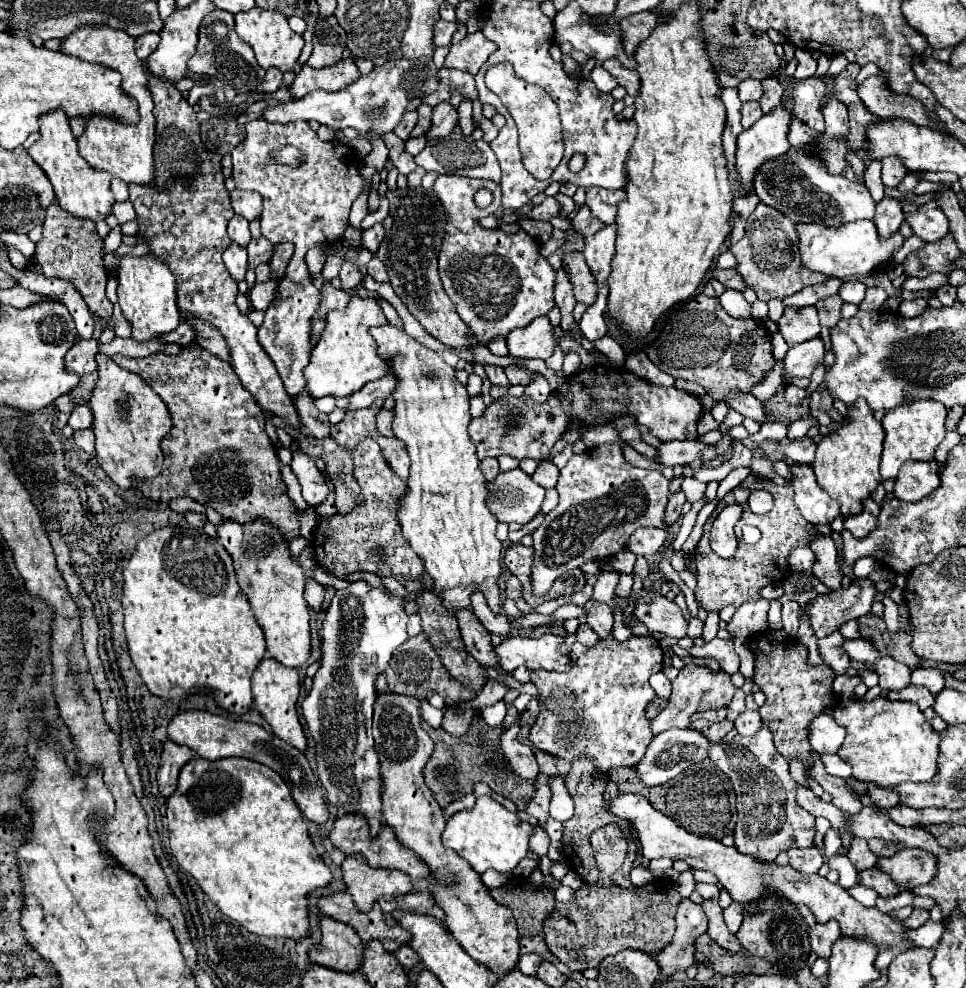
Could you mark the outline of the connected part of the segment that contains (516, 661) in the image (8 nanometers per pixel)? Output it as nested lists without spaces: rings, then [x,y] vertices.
[[[544,633],[542,637],[524,637],[510,635],[496,647],[496,655],[500,657],[504,671],[514,671],[518,667],[526,667],[530,671],[550,669],[550,671],[566,671],[574,665],[570,653],[560,653],[558,645],[564,643],[564,637],[554,633]]]

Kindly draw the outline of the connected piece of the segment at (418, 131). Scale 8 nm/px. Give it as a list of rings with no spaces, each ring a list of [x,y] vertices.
[[[422,103],[422,105],[418,107],[418,125],[416,125],[416,129],[412,131],[412,137],[424,135],[424,133],[430,129],[430,119],[432,119],[432,107],[426,105],[426,103]]]

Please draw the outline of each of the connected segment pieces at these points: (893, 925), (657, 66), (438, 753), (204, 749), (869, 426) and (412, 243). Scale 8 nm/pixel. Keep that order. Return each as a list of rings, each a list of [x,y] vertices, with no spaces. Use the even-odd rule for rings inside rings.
[[[618,795],[614,801],[608,801],[608,811],[614,813],[614,815],[618,815],[618,817],[622,817],[622,819],[630,819],[630,821],[632,821],[632,829],[638,831],[638,841],[640,841],[640,845],[642,845],[642,853],[644,853],[646,859],[656,859],[656,857],[684,859],[692,869],[710,871],[710,873],[714,873],[714,875],[720,879],[720,883],[724,885],[724,889],[726,889],[726,891],[732,895],[732,899],[738,901],[738,903],[744,903],[744,905],[746,905],[746,903],[754,903],[754,905],[756,905],[756,903],[762,901],[766,895],[778,895],[778,897],[788,899],[788,901],[792,901],[792,903],[804,903],[804,905],[808,905],[808,907],[812,909],[812,913],[816,915],[818,923],[826,923],[828,919],[836,919],[836,921],[840,923],[842,933],[844,933],[842,937],[864,939],[864,941],[870,941],[870,943],[876,945],[878,955],[874,965],[878,970],[888,968],[888,965],[898,953],[902,953],[902,951],[914,947],[914,945],[906,939],[906,933],[908,933],[908,931],[902,927],[902,921],[892,921],[886,913],[880,913],[878,909],[868,909],[868,907],[860,905],[860,903],[854,901],[854,897],[852,897],[844,887],[840,887],[838,883],[830,883],[828,879],[824,879],[824,877],[820,877],[820,875],[816,875],[816,873],[814,873],[814,875],[798,873],[798,871],[792,869],[790,865],[780,867],[780,865],[776,865],[776,863],[762,863],[762,861],[756,861],[756,859],[750,857],[750,855],[746,857],[746,855],[742,855],[742,853],[738,853],[734,847],[722,845],[722,843],[716,841],[716,839],[698,837],[698,835],[686,831],[684,827],[680,827],[674,819],[670,819],[670,817],[666,817],[664,813],[660,813],[658,809],[654,809],[654,807],[648,803],[646,797],[640,797],[640,795]]]
[[[694,1],[684,3],[676,13],[672,13],[668,23],[658,23],[656,29],[652,31],[652,35],[642,41],[636,49],[634,59],[638,61],[638,73],[640,73],[640,95],[636,97],[636,113],[634,113],[634,121],[638,125],[638,137],[634,147],[628,153],[626,159],[626,173],[628,173],[628,185],[626,185],[626,201],[618,203],[618,213],[616,213],[616,227],[618,227],[618,239],[616,239],[616,255],[612,259],[612,273],[608,277],[608,287],[610,287],[610,295],[608,295],[608,307],[606,313],[608,317],[612,317],[618,327],[628,333],[634,339],[642,339],[646,337],[652,329],[654,323],[660,319],[660,315],[664,311],[668,311],[672,305],[680,303],[680,301],[688,301],[696,295],[698,287],[702,285],[702,281],[706,279],[708,269],[712,267],[714,257],[718,255],[720,247],[724,245],[728,233],[730,233],[730,213],[732,213],[732,189],[730,189],[730,177],[728,177],[728,167],[726,167],[726,157],[724,157],[724,149],[722,149],[722,131],[726,125],[726,109],[724,103],[720,99],[720,85],[718,79],[712,71],[712,65],[708,61],[706,49],[704,49],[704,41],[702,41],[702,31],[698,29],[698,21],[702,19],[702,15],[698,13],[698,7],[694,5]]]
[[[476,715],[476,719],[472,721],[472,727],[462,737],[454,737],[450,733],[446,733],[444,729],[432,729],[426,723],[422,727],[434,741],[434,753],[430,755],[430,759],[424,767],[424,779],[442,809],[448,807],[452,801],[460,799],[462,795],[472,793],[472,789],[478,781],[486,781],[492,787],[492,791],[510,799],[520,811],[526,809],[526,801],[530,799],[530,795],[526,795],[526,791],[534,791],[534,781],[522,781],[510,769],[502,749],[498,747],[500,735],[502,735],[500,727],[486,725],[480,715]]]
[[[186,711],[172,719],[172,723],[168,725],[168,737],[178,745],[188,745],[200,757],[210,759],[210,761],[236,755],[236,757],[246,757],[246,759],[258,761],[262,765],[268,765],[286,781],[286,785],[290,787],[292,797],[294,797],[296,805],[300,807],[300,811],[304,813],[304,817],[308,817],[316,825],[322,825],[328,821],[330,813],[328,813],[328,803],[324,799],[324,789],[322,789],[318,777],[314,775],[310,763],[306,761],[304,753],[294,749],[286,741],[278,739],[276,735],[268,733],[266,729],[262,729],[254,723],[232,721],[222,715],[212,715],[208,711]]]
[[[856,401],[848,407],[846,423],[840,425],[834,433],[828,433],[816,445],[816,459],[812,469],[816,473],[818,485],[826,489],[832,499],[838,499],[842,505],[842,515],[854,515],[862,511],[862,499],[870,497],[870,491],[876,489],[880,483],[880,453],[884,443],[884,429],[882,423],[874,419],[874,413],[866,405],[866,401]]]
[[[406,187],[406,189],[394,189],[386,191],[386,199],[390,201],[390,213],[382,221],[386,229],[386,237],[376,253],[378,259],[386,265],[390,285],[396,291],[396,295],[406,303],[408,311],[416,317],[416,321],[436,337],[442,345],[452,349],[462,361],[468,365],[476,365],[470,347],[472,333],[468,325],[458,317],[454,303],[448,299],[448,295],[442,289],[442,281],[438,277],[438,251],[442,245],[442,229],[446,225],[442,205],[432,201],[428,191],[422,187]]]

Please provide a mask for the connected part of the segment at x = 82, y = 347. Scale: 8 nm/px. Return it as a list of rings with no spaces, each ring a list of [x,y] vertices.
[[[80,339],[66,355],[66,369],[74,371],[78,375],[88,375],[96,371],[96,355],[100,353],[98,349],[98,339]]]

